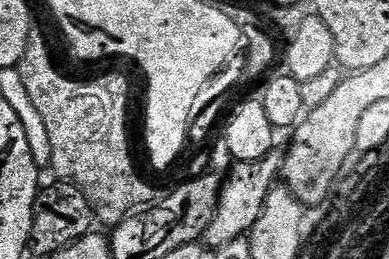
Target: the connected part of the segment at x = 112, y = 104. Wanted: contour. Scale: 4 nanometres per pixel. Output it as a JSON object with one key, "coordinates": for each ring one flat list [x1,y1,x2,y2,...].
{"coordinates":[[31,28,28,35,28,51,24,51,21,63,24,75,24,87,28,87,28,95,32,95,32,103,36,103,36,111,40,111,40,119,44,119,44,127,48,127,48,139,52,139,51,170,59,173,63,182,82,190,94,208,94,216,107,227,119,225,125,217,131,216,143,207,149,207,159,200,158,194,140,174,134,170,134,161,130,158,130,137,126,134,126,108,130,105,130,85,122,77,102,77,99,81,77,81,58,70,50,49,46,46,46,37,38,30]]}

